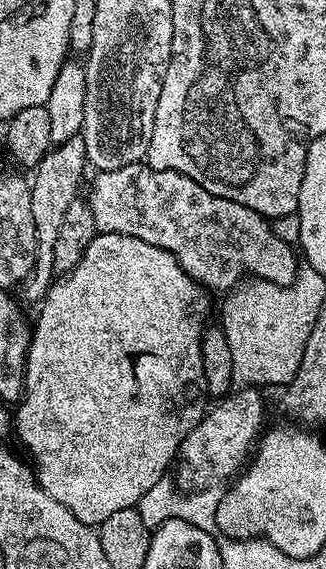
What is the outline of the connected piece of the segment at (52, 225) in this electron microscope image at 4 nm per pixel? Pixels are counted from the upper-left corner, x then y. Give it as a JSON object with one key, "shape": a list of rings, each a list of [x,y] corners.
{"shape":[[[76,136],[66,142],[58,142],[43,156],[43,160],[31,174],[31,216],[35,216],[35,240],[37,246],[31,251],[33,266],[25,277],[23,289],[25,298],[33,304],[40,303],[55,278],[53,269],[53,249],[55,236],[59,236],[59,227],[63,224],[63,215],[67,207],[79,196],[81,177],[87,171],[85,141]]]}

